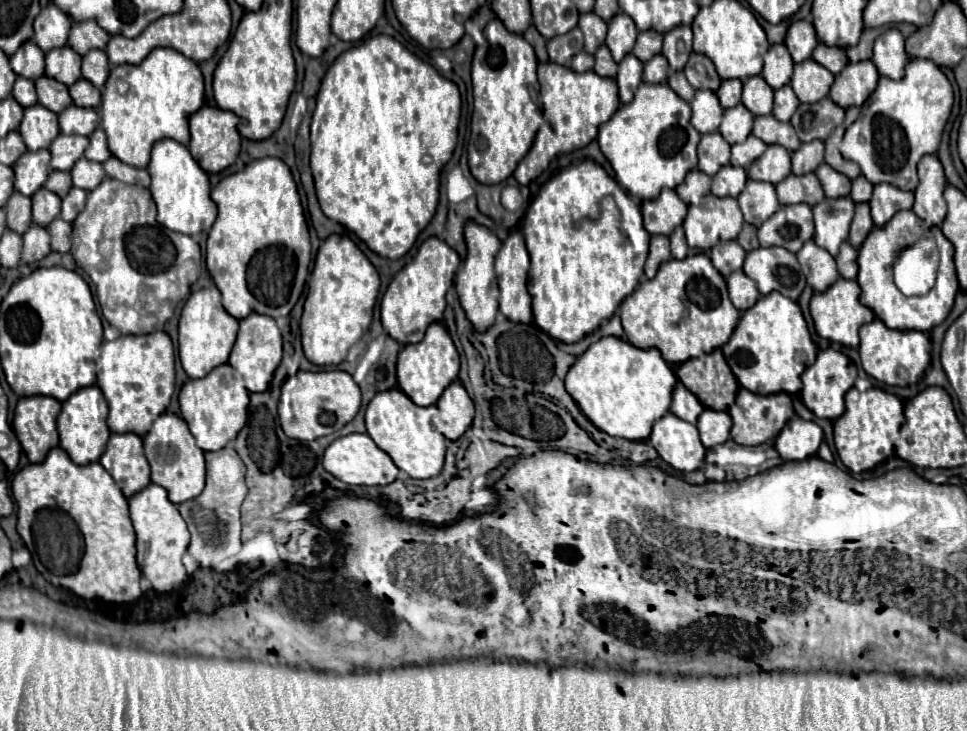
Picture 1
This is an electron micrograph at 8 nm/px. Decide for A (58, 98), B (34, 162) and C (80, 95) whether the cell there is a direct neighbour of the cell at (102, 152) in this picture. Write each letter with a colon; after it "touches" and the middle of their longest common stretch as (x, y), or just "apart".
A: apart
B: apart
C: apart

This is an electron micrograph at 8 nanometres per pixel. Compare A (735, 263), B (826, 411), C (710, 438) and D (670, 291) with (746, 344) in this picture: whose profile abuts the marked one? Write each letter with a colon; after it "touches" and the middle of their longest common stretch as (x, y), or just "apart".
A: apart
B: touches (804, 370)
C: apart
D: touches (733, 331)

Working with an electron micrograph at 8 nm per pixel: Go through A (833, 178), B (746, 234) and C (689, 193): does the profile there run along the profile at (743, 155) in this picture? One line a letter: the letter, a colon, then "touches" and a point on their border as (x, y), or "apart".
A: apart
B: apart
C: apart

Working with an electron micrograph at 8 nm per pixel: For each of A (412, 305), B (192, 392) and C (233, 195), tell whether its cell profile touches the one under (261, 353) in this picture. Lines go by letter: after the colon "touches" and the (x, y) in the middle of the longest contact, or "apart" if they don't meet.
A: apart
B: touches (241, 376)
C: touches (258, 313)

